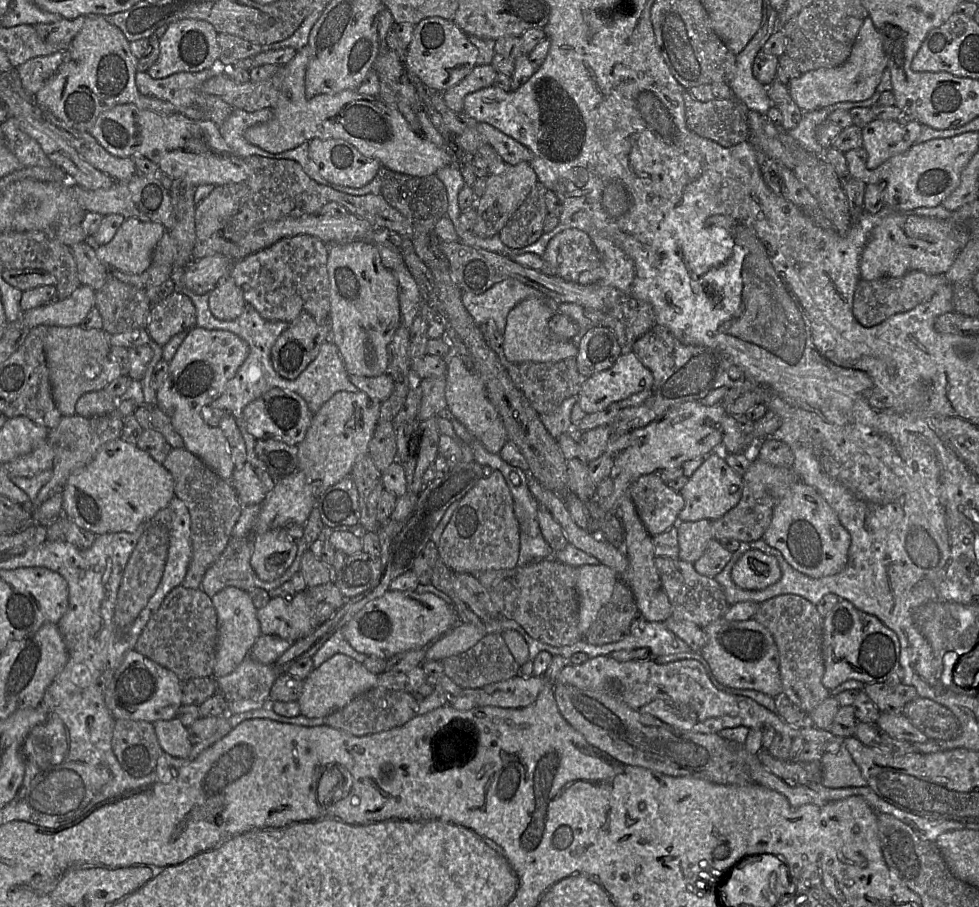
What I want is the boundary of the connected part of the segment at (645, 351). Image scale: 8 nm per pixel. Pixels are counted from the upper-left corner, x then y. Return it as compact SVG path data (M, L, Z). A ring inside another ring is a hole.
M657 324L633 344L632 351L653 375L652 394L641 405L621 409L610 425L613 433L624 434L643 428L676 405L700 401L714 389L714 382L722 373L721 359L716 350L684 344L666 327Z

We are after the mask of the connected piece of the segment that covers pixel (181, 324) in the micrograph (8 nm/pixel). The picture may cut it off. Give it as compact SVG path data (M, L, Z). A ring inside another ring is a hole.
M174 292L160 303L152 305L146 327L150 338L163 347L171 338L196 327L196 308L191 298Z

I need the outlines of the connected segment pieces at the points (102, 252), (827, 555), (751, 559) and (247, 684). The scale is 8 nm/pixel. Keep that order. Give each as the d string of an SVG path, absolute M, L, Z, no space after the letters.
M126 218L114 238L105 245L97 246L95 252L109 271L117 269L127 274L142 274L152 265L153 251L165 231L160 223Z
M801 481L794 484L776 505L762 538L769 546L779 550L794 569L812 578L840 572L847 564L851 544L850 534L834 510L815 488Z
M749 549L734 564L731 577L742 589L763 590L779 581L781 569L774 556Z
M250 654L227 676L218 681L228 700L227 714L238 714L270 705L270 690L277 667L254 660Z

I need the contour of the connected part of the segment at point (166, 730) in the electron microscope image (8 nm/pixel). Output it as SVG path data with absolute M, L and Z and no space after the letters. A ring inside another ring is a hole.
M179 719L158 720L152 724L159 744L165 753L176 758L188 757L193 745L189 740L187 727Z

